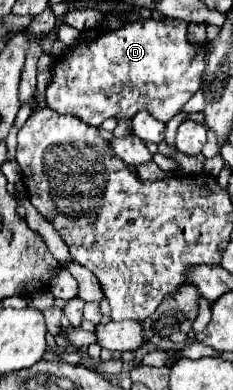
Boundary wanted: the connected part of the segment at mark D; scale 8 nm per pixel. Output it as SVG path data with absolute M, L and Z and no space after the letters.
M154 18L124 22L120 28L108 30L94 40L78 42L54 62L46 102L56 114L72 114L90 126L100 126L106 118L134 118L140 110L148 110L160 122L168 122L200 88L202 72L204 46L188 42L184 22Z

